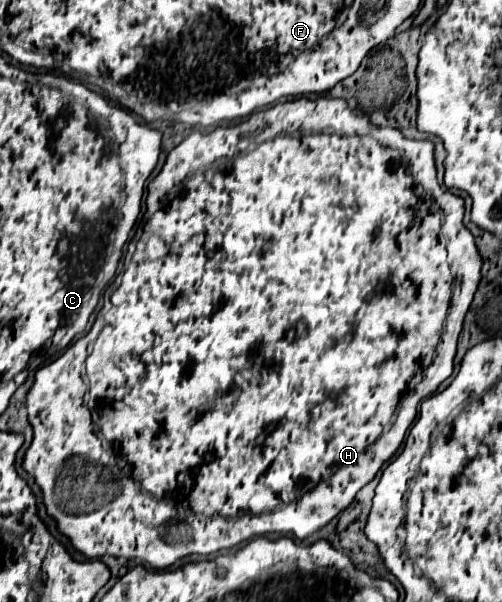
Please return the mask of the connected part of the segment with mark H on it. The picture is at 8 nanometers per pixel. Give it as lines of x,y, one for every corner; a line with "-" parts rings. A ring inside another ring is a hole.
320,96
316,100
308,100
308,98
298,98
298,100
290,100
290,102
282,102
276,104
268,110
260,110
258,114
252,114
248,120
244,120
238,126
228,126
228,128
216,128
208,134
202,132
192,132
184,142
180,142
166,158
164,168
160,170
160,174
154,178
154,182
150,184
150,194
160,194
160,210
156,210
144,224
142,228
142,236
138,240
134,258
130,262
130,266
126,268
126,272
122,274
122,284
118,286
118,290
112,294
112,308
110,312
104,315
106,327
100,327
100,318
98,315
91,330
80,338
78,342
74,342
58,360
42,366
36,372
36,382
32,386
32,390
28,392
28,420
34,428
34,440
24,456
24,470
28,474
32,474
36,478
36,484
42,488
44,492
44,504
50,516
54,516
54,520
58,522
58,530
70,538
70,542
74,544
74,548
78,552
82,552
88,558
100,558
100,556
118,556
118,558
136,558
144,564
148,564
150,568
168,568
172,566
176,560
188,556
188,554
214,554
218,550
228,550
248,538
260,536
260,534
270,534
270,532
282,532
288,534
292,532
296,538
306,538
310,534
314,534
316,530
320,530
322,526
326,526
334,516
338,516
356,496
356,492
366,486
376,472
382,468
382,464
386,460
392,458
392,454
400,448
404,434
412,422
412,418
408,418
406,422
396,422
396,414
398,408
404,400
412,400
412,396
416,396
416,404
420,400
424,400
426,396
434,394
436,388
452,374
452,364
454,364
454,354
456,354
456,342
458,342
458,334
462,330
462,322
464,316
470,308
470,302
474,298
476,286
480,282
480,268
482,268
482,258
476,250
474,244
474,236
470,234
470,230
462,224
462,216
464,216
464,200
460,196
454,196
452,192
444,190
438,180
436,180
436,166
434,166
434,144
431,141
410,140
398,132
396,128
380,128
374,126
366,115
357,115
348,108
344,98
328,98
328,96
-
448,244
452,244
452,262
448,258
-
114,364
120,364
120,368
124,366
124,370
114,370
-
88,398
92,398
92,402
96,402
96,406
92,408
88,404
-
72,458
82,458
88,464
86,466
94,466
100,464
104,466
104,470
96,470
96,476
92,472
74,472
74,468
68,464
68,460

